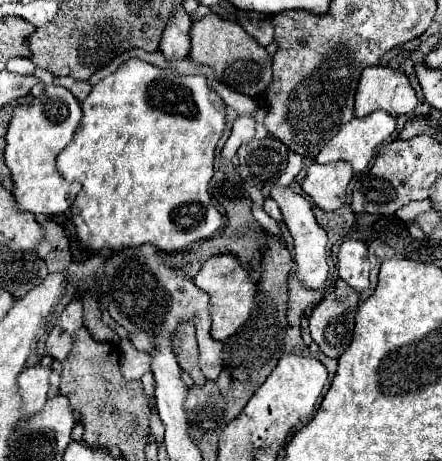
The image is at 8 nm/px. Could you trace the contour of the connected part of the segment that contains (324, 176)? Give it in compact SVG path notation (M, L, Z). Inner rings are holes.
M313 162L307 168L307 176L301 182L301 188L321 210L337 210L347 198L345 190L347 184L351 182L351 176L353 176L351 164Z

